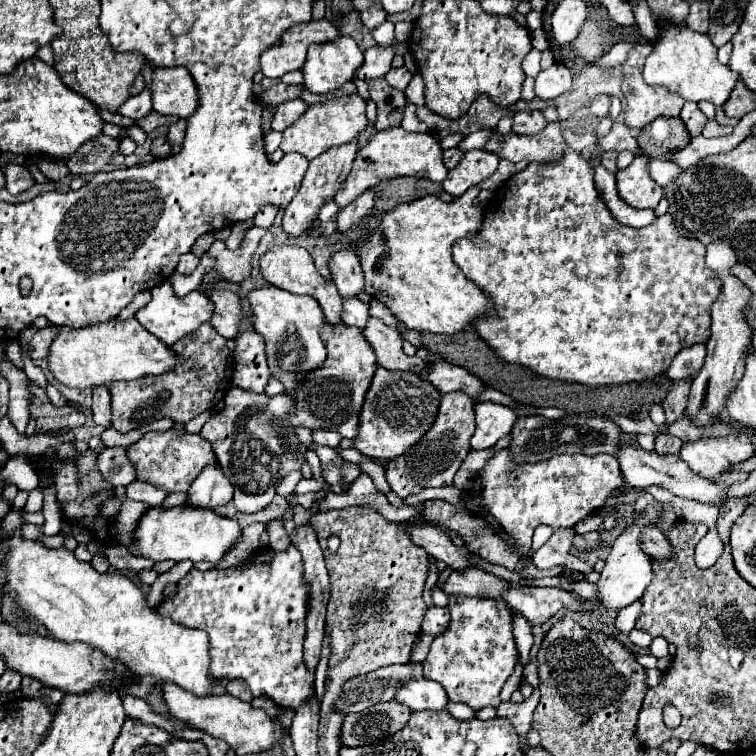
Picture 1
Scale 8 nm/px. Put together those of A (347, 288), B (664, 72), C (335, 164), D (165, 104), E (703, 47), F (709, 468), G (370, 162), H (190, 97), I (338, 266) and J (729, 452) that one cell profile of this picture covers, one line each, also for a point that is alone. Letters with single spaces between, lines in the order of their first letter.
A I
B E
C
D H
F J
G

